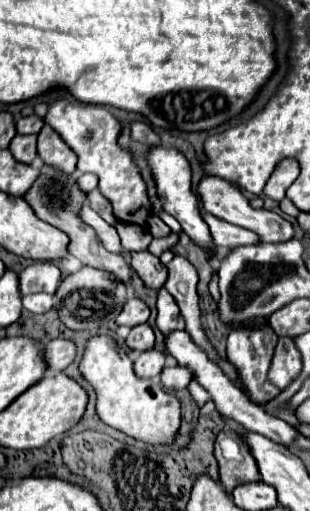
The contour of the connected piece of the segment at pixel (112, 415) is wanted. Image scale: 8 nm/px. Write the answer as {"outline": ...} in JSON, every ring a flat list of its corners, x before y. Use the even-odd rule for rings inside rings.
{"outline":[[94,336,86,344,86,352,80,362,82,376,96,390,96,412,100,420,126,436,146,444,172,444,180,428,180,402,154,380,142,380,132,370,132,360,118,348,110,336]]}

